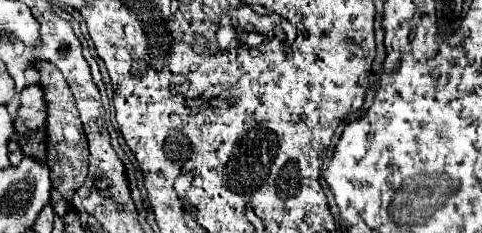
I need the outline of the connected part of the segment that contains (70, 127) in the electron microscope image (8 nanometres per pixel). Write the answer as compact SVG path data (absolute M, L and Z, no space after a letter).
M38 62L36 68L40 72L40 84L44 86L46 102L48 102L48 120L46 120L48 122L48 126L46 126L48 156L46 156L46 164L50 166L52 188L70 204L70 198L74 196L74 190L78 190L78 186L82 186L82 182L86 182L88 156L90 156L88 140L86 140L84 126L82 126L78 110L76 110L74 96L68 88L66 80L58 72L58 68L52 66L50 62Z

